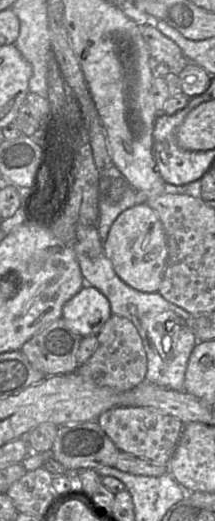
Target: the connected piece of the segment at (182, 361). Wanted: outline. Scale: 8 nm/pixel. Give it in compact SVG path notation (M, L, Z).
M76 254L85 285L98 289L110 303L111 313L132 322L136 327L147 357L145 382L163 388L180 391L183 388L185 371L190 354L197 344L194 333L187 328L185 320L197 317L167 301L158 292L145 293L127 285L115 272L113 264L104 254L90 257Z

